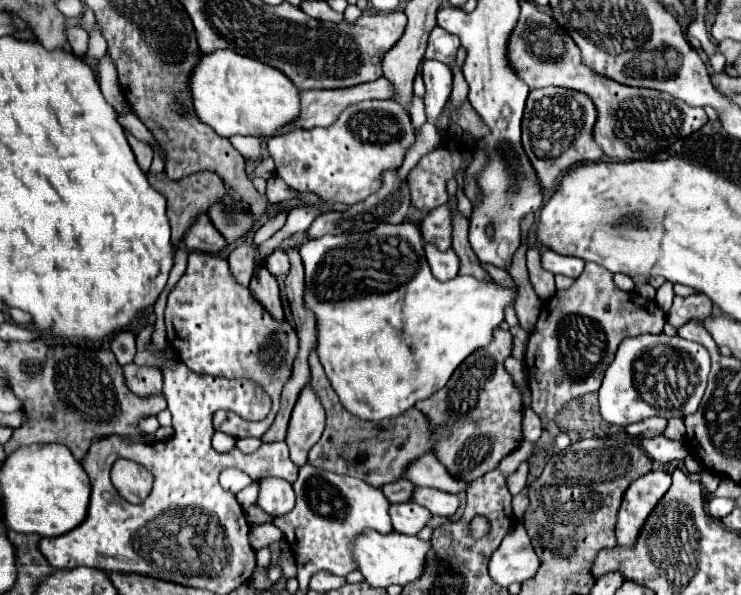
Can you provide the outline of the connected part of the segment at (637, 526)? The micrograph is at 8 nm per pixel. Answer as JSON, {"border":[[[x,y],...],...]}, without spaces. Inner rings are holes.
{"border":[[[655,469],[629,485],[623,495],[623,503],[617,519],[617,545],[629,547],[637,541],[637,533],[641,533],[641,525],[645,525],[649,513],[661,501],[661,497],[671,487],[671,475],[663,469]]]}

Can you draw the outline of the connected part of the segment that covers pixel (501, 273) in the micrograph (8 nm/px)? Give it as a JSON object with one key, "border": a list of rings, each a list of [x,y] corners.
{"border":[[[485,265],[485,269],[489,271],[491,279],[497,281],[501,287],[515,287],[515,289],[517,289],[517,285],[513,283],[511,275],[509,275],[505,269],[497,269],[497,267],[493,267],[493,265]]]}

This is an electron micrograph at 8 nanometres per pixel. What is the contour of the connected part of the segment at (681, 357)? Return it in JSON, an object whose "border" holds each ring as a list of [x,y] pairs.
{"border":[[[637,335],[625,339],[613,363],[605,371],[599,389],[599,409],[605,421],[613,425],[631,425],[647,417],[687,417],[699,409],[709,375],[709,351],[681,337]]]}

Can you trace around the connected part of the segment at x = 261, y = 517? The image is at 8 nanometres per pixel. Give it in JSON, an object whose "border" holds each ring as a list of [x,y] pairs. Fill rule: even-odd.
{"border":[[[259,505],[249,507],[249,509],[245,511],[245,515],[247,515],[247,521],[249,521],[253,527],[255,527],[255,525],[261,525],[261,523],[271,523],[271,521],[273,521],[273,517],[267,515]]]}

